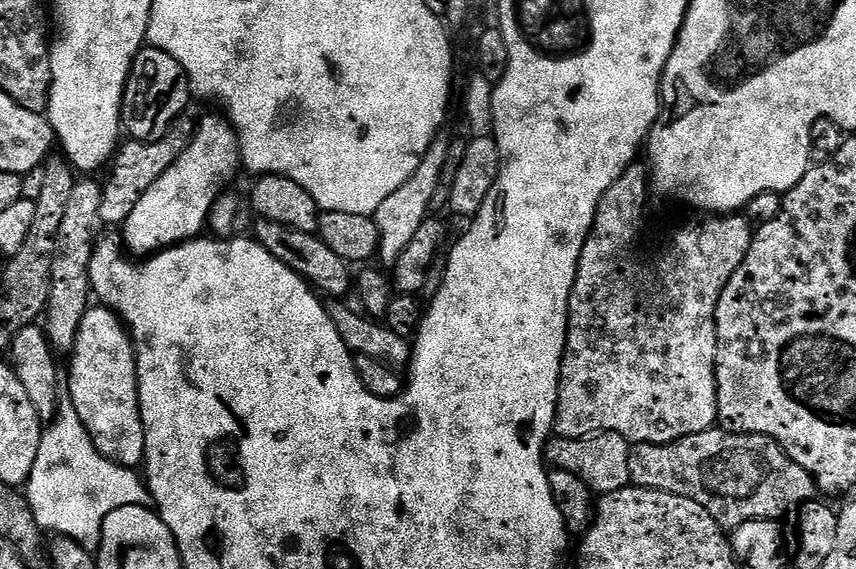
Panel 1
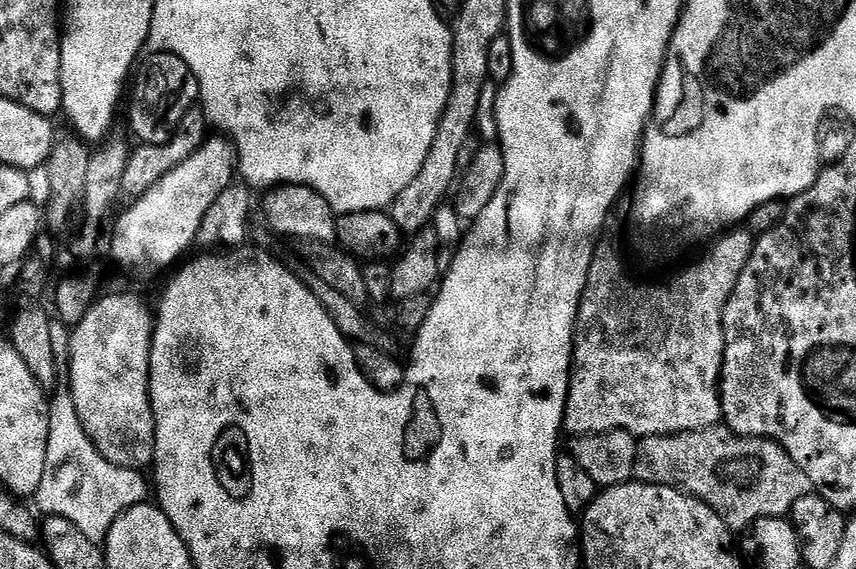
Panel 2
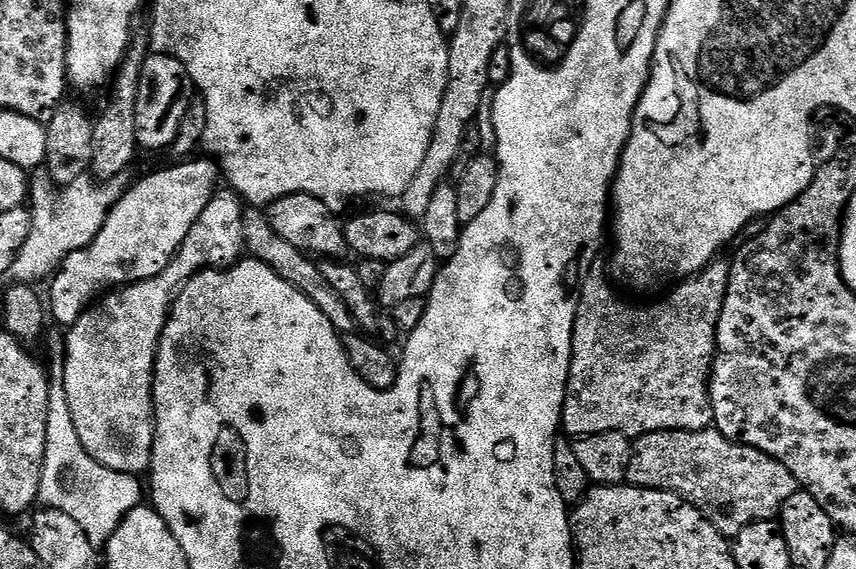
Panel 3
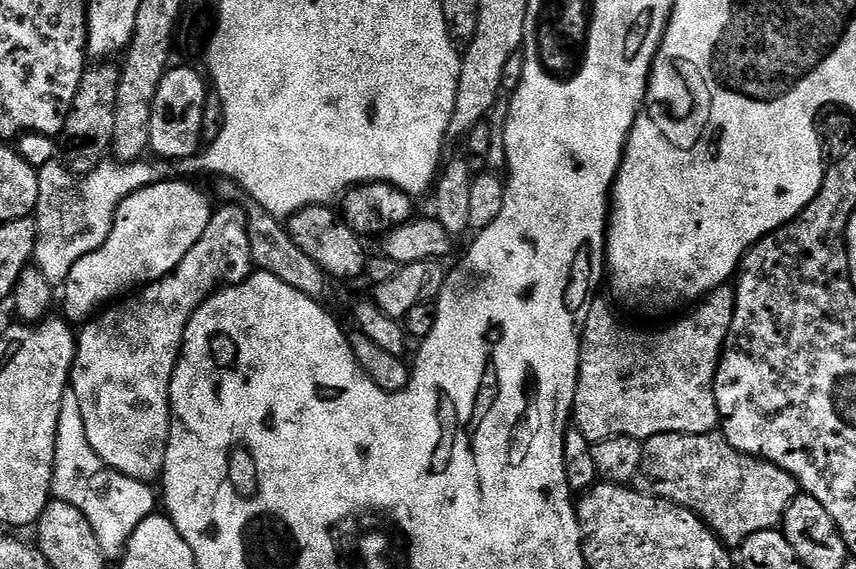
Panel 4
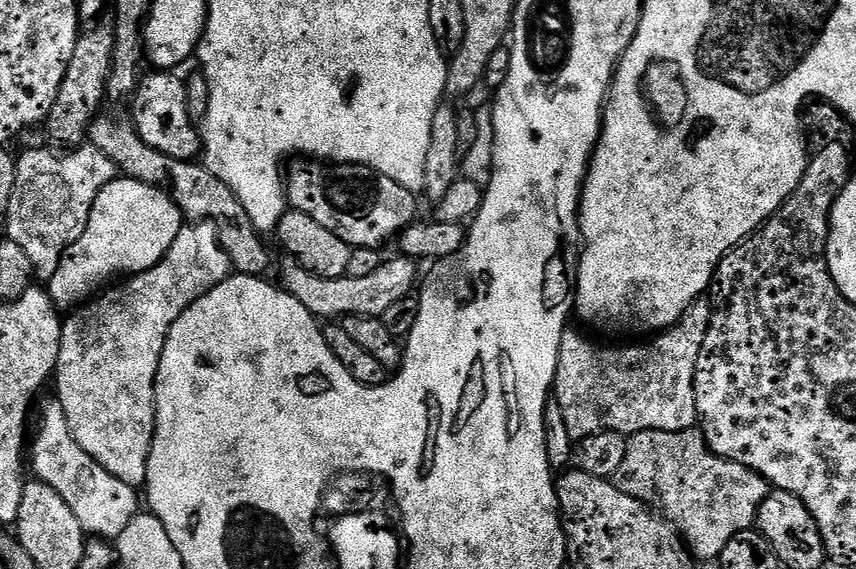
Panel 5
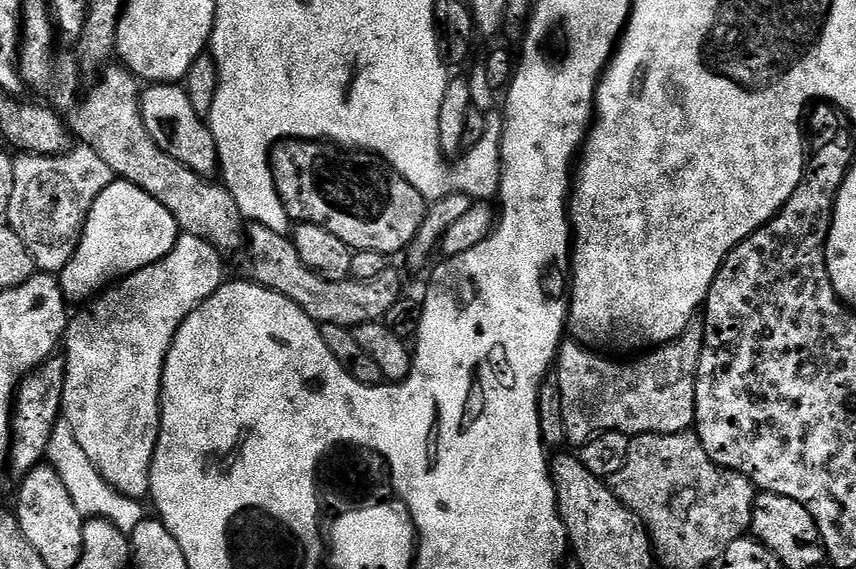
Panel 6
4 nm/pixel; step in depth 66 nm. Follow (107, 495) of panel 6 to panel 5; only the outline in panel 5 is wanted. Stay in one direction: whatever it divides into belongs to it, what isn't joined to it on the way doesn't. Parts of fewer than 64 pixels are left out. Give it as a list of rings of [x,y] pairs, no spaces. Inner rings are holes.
[[[49,396],[42,406],[42,420],[38,428],[38,434],[34,438],[33,446],[32,443],[30,446],[30,464],[31,460],[36,472],[35,477],[61,494],[85,533],[106,540],[115,540],[121,536],[123,530],[126,530],[126,526],[139,511],[135,487],[114,478],[98,461],[90,458],[82,450],[80,443],[73,437],[69,428],[69,422],[65,416],[65,411],[62,410],[60,400],[57,400],[54,396]]]

